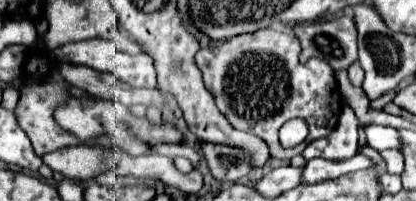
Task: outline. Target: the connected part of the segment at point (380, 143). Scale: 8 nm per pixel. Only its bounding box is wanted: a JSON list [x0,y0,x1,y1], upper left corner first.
[363,125,399,151]

